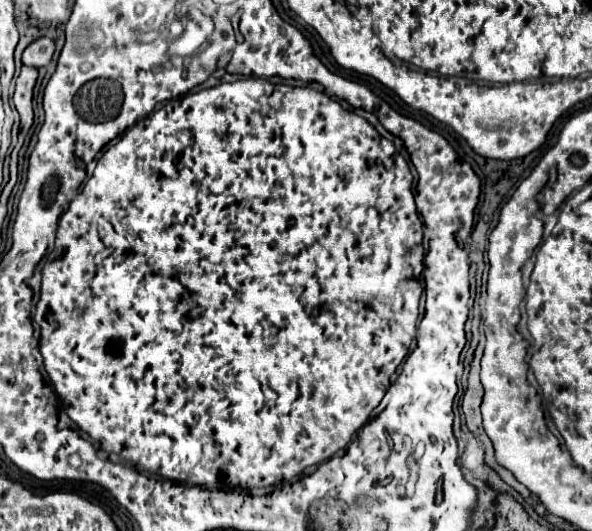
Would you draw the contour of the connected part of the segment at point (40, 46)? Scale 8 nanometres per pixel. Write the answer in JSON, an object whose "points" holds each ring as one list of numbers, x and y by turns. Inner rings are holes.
{"points":[[38,38,24,50,22,62,32,68,44,68,50,64,52,56,54,56,54,40]]}

